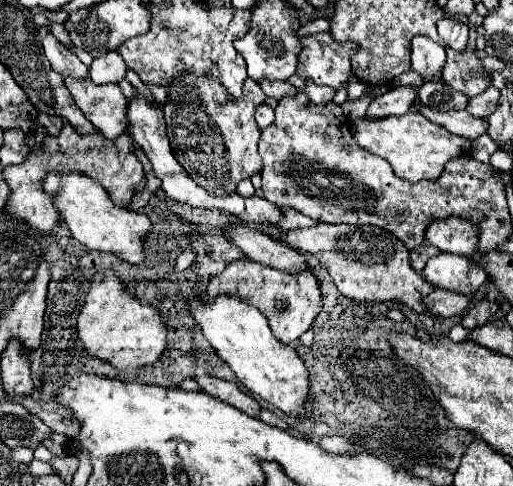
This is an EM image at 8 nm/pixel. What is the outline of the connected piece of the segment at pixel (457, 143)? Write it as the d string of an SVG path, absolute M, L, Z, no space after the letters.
M411 109L401 117L383 117L383 119L369 119L361 117L351 123L351 133L357 145L385 161L391 163L397 177L417 183L423 179L437 179L443 173L443 167L449 159L465 155L471 151L471 141L459 135L449 133L445 127L439 127L419 115L419 111Z

